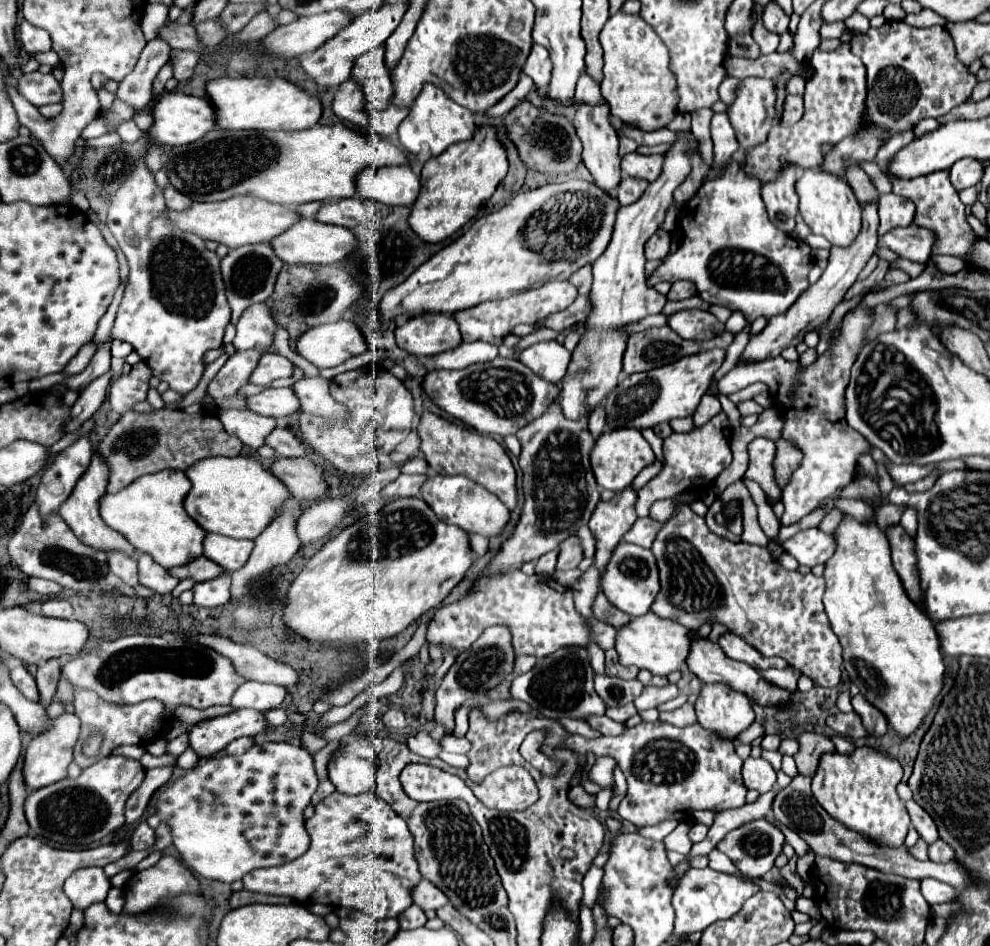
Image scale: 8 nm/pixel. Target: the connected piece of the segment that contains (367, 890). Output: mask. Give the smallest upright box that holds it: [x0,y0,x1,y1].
[243,792,421,920]

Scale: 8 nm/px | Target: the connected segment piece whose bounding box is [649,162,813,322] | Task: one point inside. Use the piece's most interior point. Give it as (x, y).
(736, 258)

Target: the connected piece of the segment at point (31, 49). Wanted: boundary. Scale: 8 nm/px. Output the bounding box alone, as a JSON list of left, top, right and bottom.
[19,22,51,54]

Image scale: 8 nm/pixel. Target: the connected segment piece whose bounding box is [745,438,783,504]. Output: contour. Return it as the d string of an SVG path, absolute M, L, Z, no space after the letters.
M757 438L749 444L749 470L745 472L745 478L751 478L755 480L767 500L771 504L777 504L781 500L781 490L777 486L777 480L775 480L775 470L773 470L773 460L775 460L775 442L769 440L769 438Z

